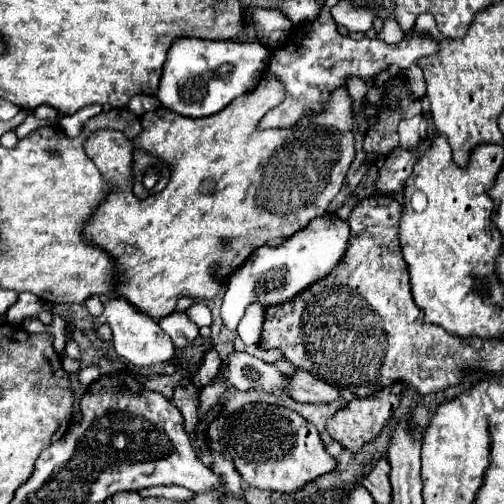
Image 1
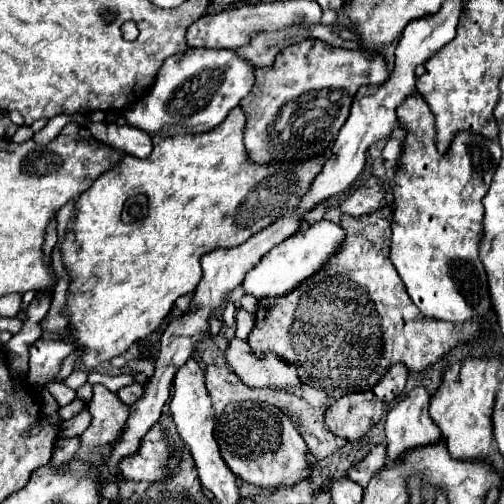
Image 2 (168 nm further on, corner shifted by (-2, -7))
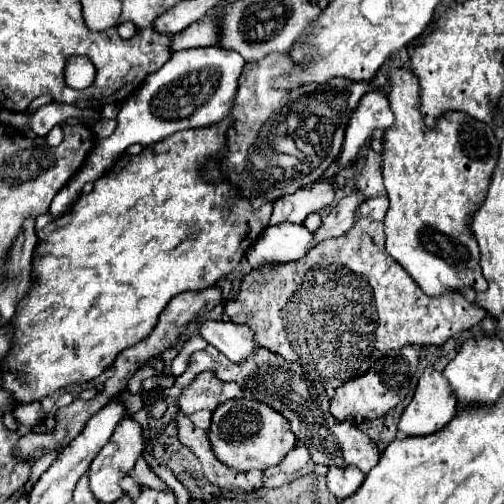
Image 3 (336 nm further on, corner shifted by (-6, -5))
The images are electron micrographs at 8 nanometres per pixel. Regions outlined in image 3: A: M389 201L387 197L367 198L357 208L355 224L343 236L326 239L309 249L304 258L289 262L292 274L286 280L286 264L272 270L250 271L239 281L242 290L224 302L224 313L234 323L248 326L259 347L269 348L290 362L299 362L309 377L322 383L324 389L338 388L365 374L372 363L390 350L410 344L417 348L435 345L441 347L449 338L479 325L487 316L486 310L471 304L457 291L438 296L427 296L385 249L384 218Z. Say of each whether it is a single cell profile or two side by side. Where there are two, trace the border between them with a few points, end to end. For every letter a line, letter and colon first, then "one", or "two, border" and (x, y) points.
A: one

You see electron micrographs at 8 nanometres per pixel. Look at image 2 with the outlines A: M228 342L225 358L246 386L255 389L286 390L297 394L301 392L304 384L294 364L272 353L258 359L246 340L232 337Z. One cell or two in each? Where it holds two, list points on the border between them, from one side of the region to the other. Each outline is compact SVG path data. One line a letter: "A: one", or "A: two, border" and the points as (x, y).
A: one

